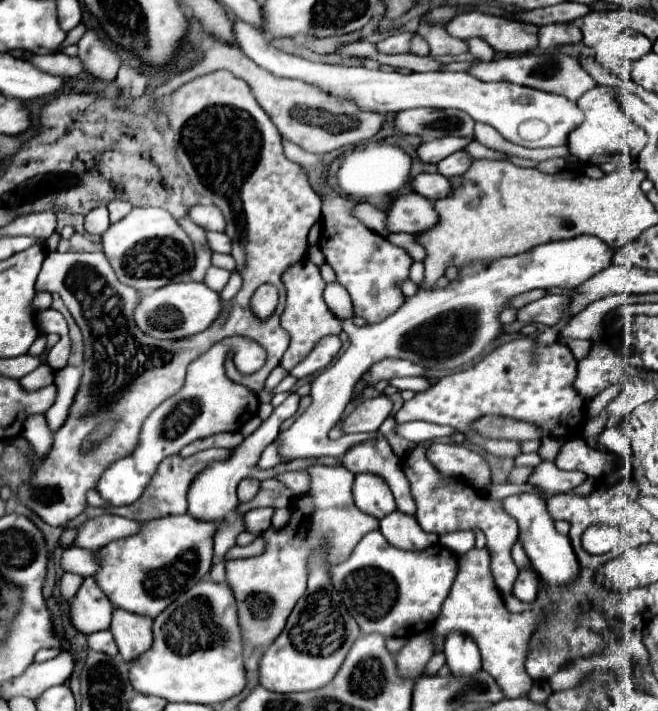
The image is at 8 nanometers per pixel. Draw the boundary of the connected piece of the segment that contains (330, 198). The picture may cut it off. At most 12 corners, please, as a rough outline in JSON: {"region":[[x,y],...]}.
{"region":[[324,188],[318,246],[354,316],[404,304],[412,258]]}

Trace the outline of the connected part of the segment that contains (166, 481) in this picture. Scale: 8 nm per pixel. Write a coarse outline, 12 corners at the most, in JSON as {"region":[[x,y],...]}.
{"region":[[230,450],[164,458],[144,494],[108,514],[138,522],[186,512],[192,478]]}

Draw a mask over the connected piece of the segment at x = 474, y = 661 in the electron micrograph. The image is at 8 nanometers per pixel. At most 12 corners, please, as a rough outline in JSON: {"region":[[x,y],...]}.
{"region":[[448,636],[444,654],[450,672],[470,678],[482,670],[476,644]]}

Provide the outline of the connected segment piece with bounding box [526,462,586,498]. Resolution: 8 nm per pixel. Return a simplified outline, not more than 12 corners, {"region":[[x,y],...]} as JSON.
{"region":[[542,462],[526,484],[546,496],[570,492],[586,480],[584,472],[558,470]]}

